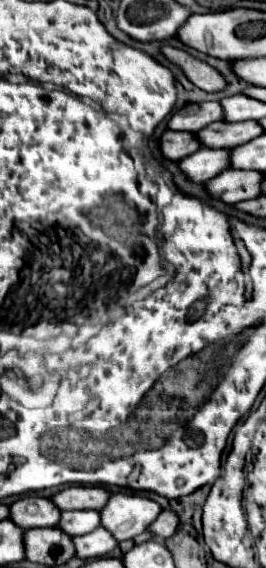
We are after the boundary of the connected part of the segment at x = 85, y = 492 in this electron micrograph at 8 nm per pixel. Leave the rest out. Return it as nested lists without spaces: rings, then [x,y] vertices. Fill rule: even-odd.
[[[66,487],[50,497],[50,501],[60,511],[82,511],[82,509],[94,509],[100,511],[106,501],[108,493],[102,487]]]

